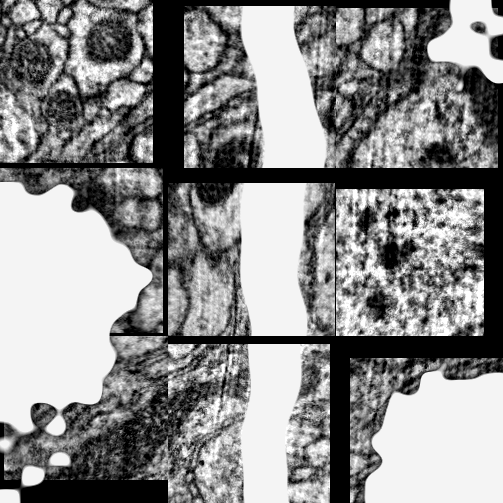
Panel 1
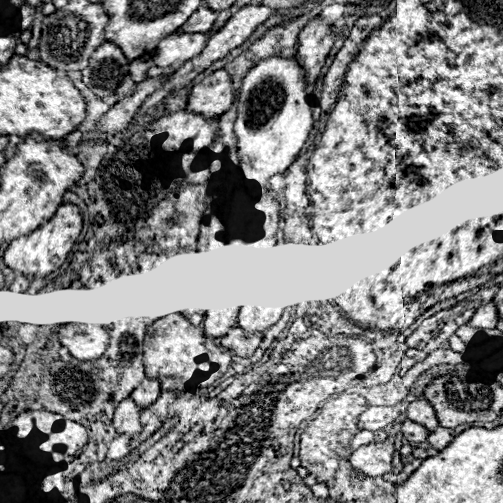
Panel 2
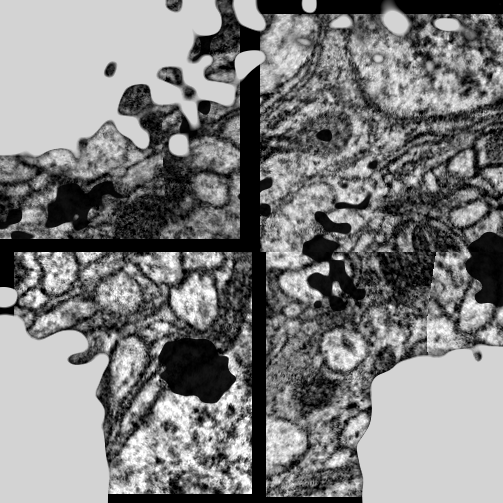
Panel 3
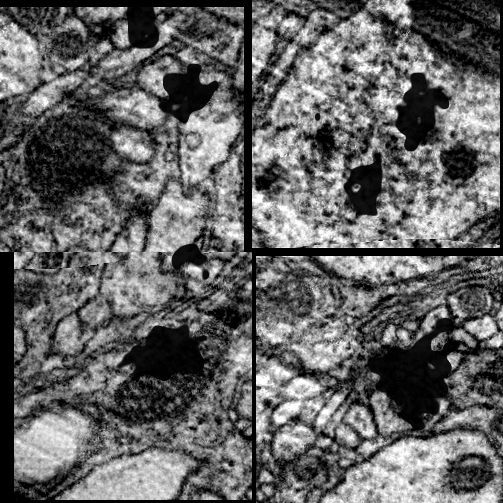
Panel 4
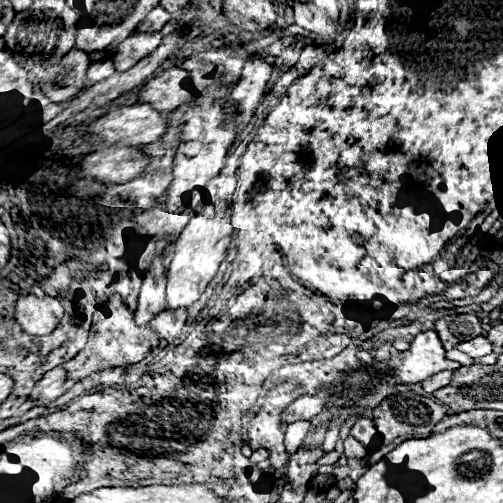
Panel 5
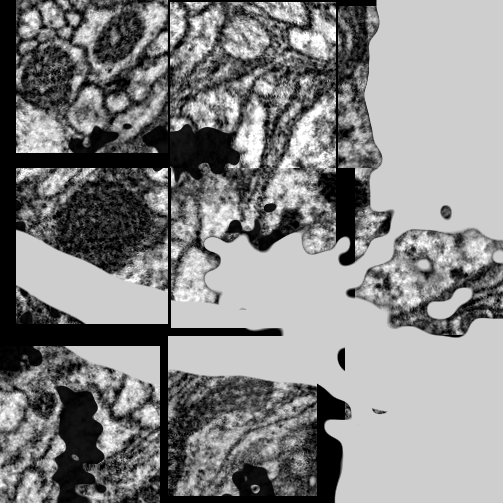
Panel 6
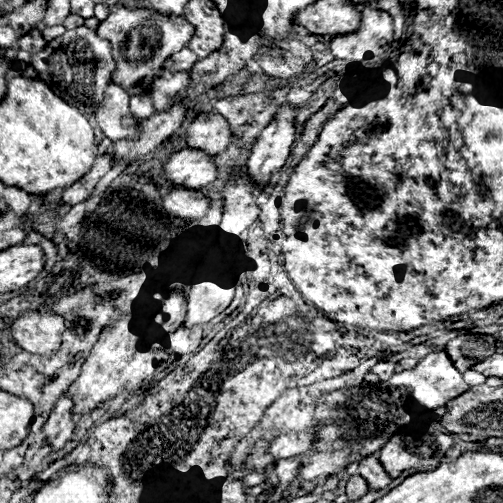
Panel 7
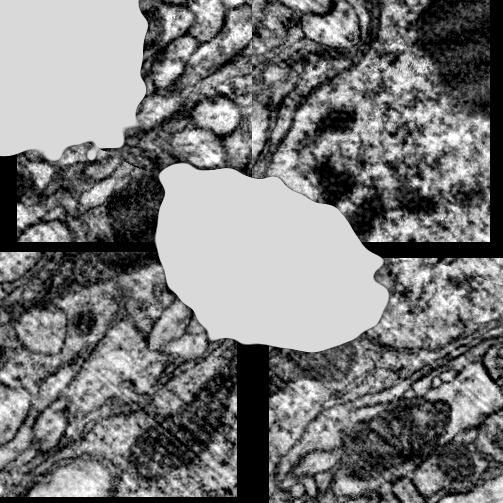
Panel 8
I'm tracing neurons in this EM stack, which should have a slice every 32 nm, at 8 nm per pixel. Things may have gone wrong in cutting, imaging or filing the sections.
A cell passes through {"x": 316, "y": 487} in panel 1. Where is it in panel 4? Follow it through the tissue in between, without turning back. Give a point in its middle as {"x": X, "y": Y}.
{"x": 293, "y": 439}

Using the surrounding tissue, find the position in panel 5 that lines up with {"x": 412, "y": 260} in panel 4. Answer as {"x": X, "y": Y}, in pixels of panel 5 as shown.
{"x": 392, "y": 282}

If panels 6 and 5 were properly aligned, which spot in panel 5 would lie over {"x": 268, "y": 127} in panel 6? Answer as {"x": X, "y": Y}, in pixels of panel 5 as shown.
{"x": 265, "y": 87}

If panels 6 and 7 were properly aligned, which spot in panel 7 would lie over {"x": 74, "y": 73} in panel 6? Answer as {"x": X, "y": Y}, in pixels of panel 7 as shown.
{"x": 98, "y": 67}

